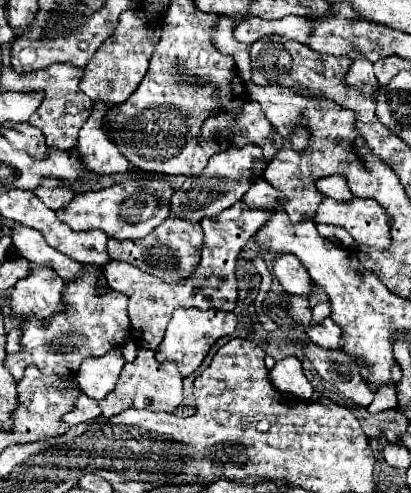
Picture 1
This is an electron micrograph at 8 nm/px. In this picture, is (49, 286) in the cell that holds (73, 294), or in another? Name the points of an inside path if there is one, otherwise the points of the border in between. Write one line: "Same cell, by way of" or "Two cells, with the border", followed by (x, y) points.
Two cells, with the border (22, 319), (29, 317), (35, 317), (38, 319), (49, 319), (53, 314), (58, 314), (63, 309), (62, 291), (65, 282)

